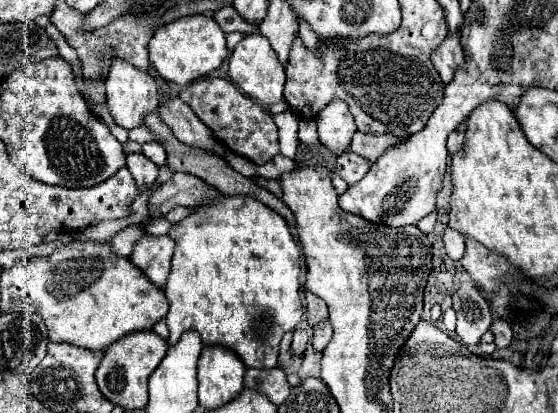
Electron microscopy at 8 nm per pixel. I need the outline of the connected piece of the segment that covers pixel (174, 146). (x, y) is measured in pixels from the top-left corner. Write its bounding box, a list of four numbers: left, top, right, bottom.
[144,110,302,250]

